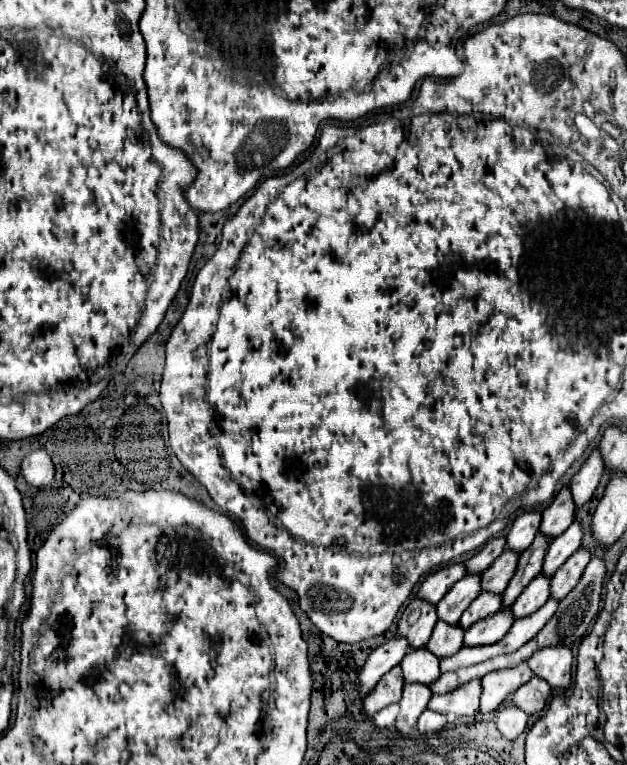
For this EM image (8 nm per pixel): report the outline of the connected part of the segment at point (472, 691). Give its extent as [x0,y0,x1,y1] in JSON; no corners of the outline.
[428,682,480,716]

